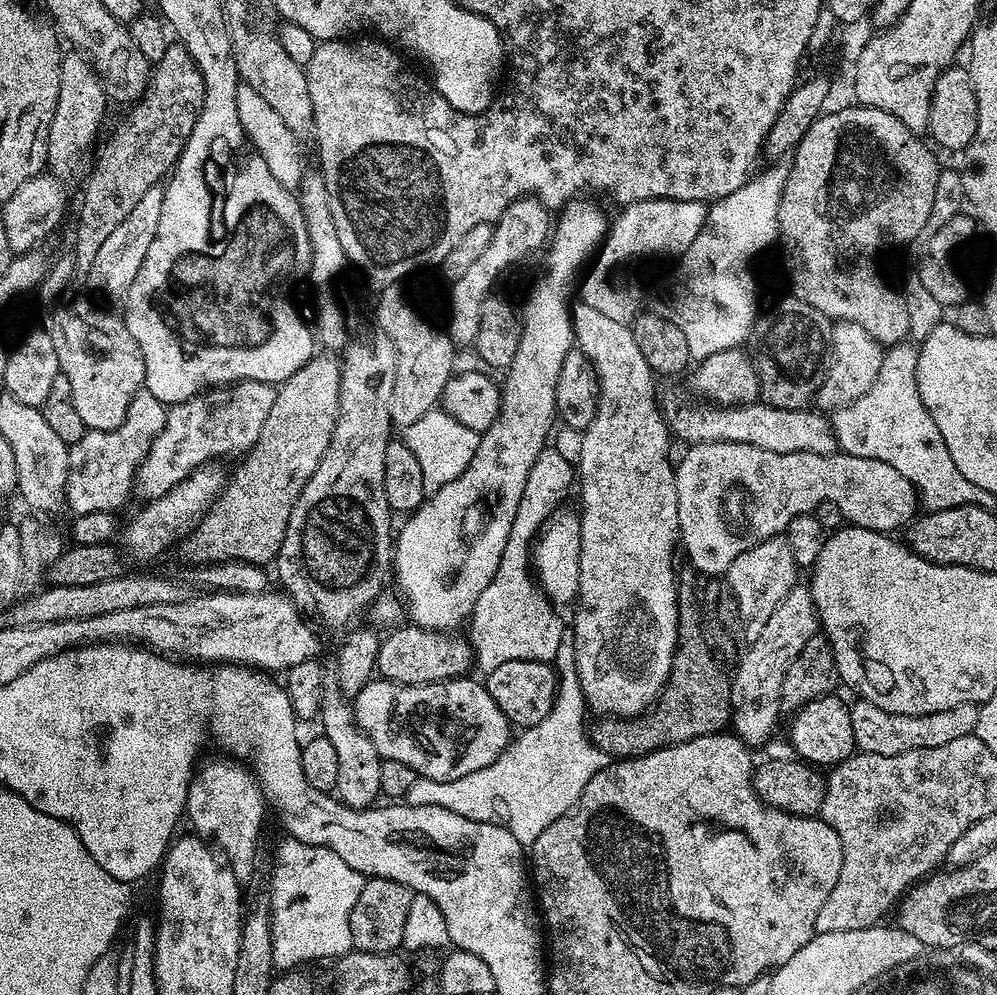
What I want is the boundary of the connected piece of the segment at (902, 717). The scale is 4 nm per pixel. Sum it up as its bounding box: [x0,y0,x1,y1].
[850,699,979,754]

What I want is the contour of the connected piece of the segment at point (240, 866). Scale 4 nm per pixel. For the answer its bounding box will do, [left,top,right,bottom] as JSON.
[186,759,266,882]

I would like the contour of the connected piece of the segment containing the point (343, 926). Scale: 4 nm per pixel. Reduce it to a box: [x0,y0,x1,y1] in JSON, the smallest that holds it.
[266,838,365,970]

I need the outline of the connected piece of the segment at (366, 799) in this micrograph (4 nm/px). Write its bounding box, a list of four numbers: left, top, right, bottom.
[318,687,382,808]

